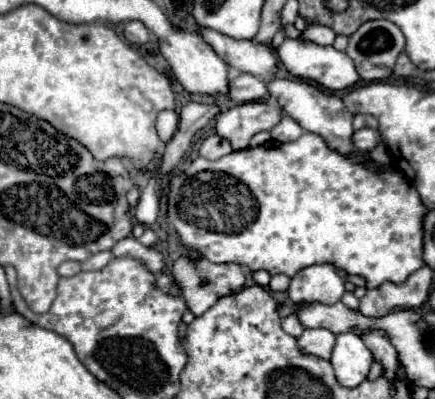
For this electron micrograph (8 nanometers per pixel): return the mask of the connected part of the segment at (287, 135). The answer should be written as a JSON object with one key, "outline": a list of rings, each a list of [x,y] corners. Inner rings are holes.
{"outline":[[[283,116],[283,120],[271,130],[271,136],[277,142],[291,142],[291,140],[297,140],[301,134],[303,134],[303,128],[289,116]]]}

